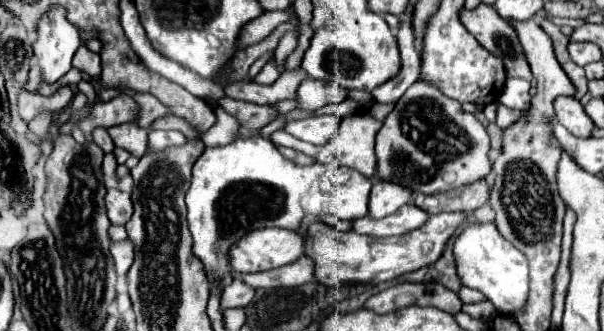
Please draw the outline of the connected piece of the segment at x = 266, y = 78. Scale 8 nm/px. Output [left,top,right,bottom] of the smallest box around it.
[253,60,279,84]

